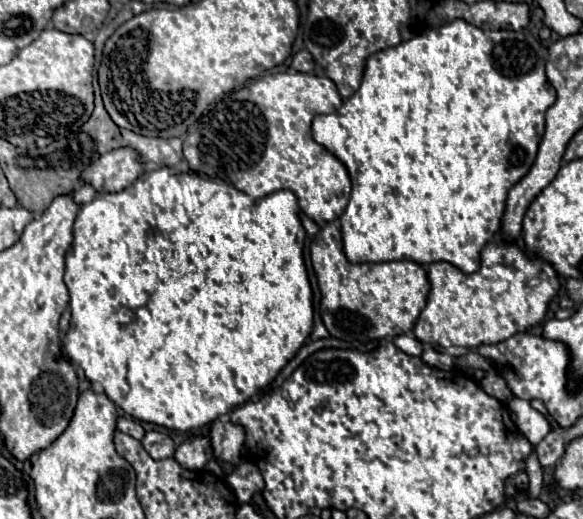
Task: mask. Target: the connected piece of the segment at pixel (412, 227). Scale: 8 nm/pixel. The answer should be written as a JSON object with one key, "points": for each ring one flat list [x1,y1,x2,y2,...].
{"points":[[456,19,448,25,428,29,422,35,416,35,410,41,404,41,396,47,378,51,368,57,362,83,358,91,342,103,334,113,330,115,316,115,312,121,312,135,314,141,324,145,334,157,338,157,350,175,352,181,352,195,348,201,348,207,344,209,340,217,342,225,342,241,344,241,344,253,350,263,382,263,382,261,414,261,418,265,430,265,438,261,446,261,460,269,462,273,474,273,480,265,480,251,482,247,498,233,506,195,508,189,518,183,528,169,532,167,538,151,538,143,544,135,544,115,546,109,556,101,556,91,548,83,544,75,544,57,540,51,538,41,524,33,524,31,484,31,478,29,462,19]]}

